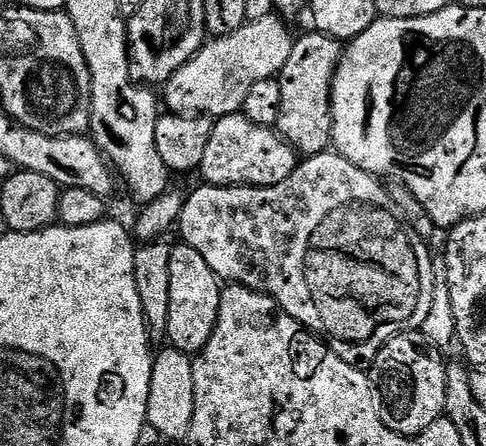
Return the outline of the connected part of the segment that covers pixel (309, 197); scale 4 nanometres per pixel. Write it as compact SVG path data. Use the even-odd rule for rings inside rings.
M329 150L301 159L296 169L282 182L265 188L217 188L215 184L204 184L192 193L187 193L184 208L180 211L178 229L179 239L190 245L202 258L206 258L206 266L214 270L214 274L221 281L241 284L251 292L260 292L269 296L278 308L281 308L290 318L294 318L307 331L323 339L324 343L332 349L338 358L342 358L348 364L363 365L363 360L375 361L376 355L388 345L396 336L403 332L415 333L423 329L426 322L426 314L430 314L430 302L434 302L434 270L432 269L433 253L428 245L422 242L422 238L410 226L410 222L400 213L400 208L388 193L387 187L371 172L363 172L358 166L350 163L345 156L341 156L335 150Z

